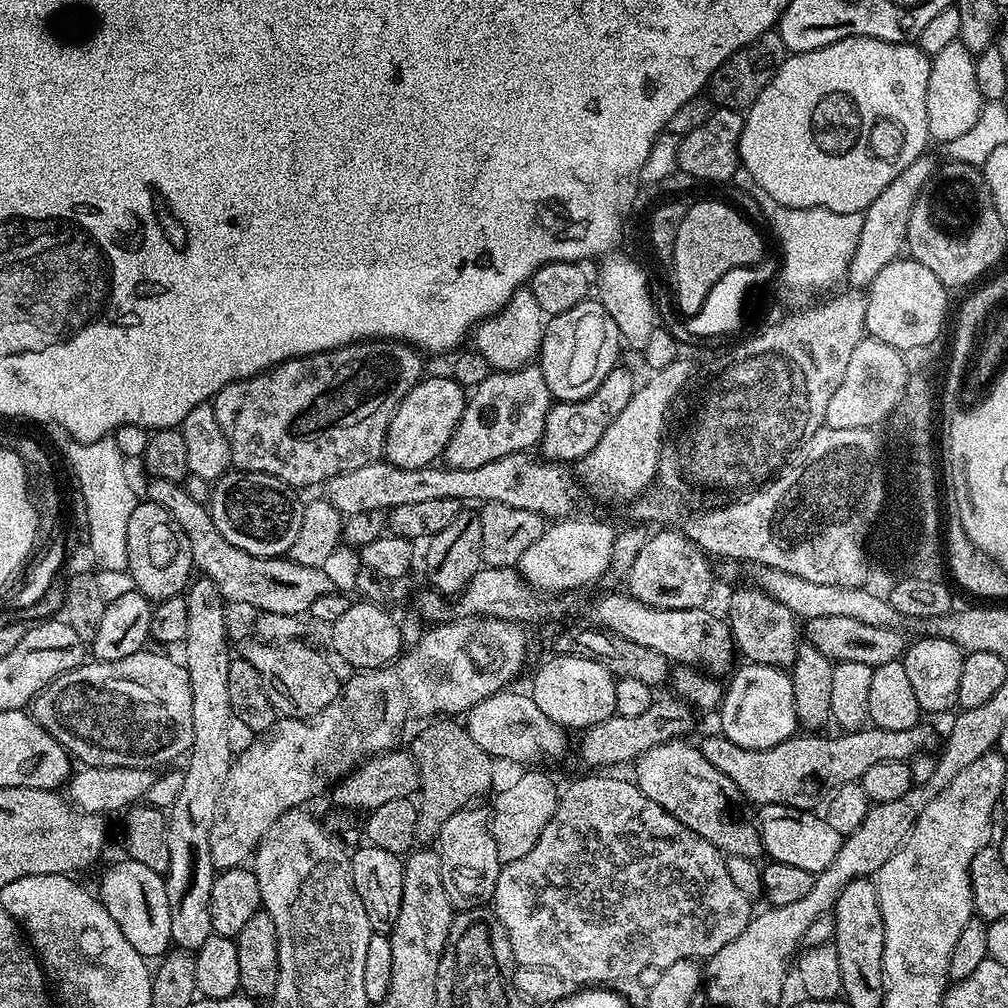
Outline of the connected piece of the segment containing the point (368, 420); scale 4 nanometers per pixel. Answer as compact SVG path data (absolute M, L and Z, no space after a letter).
M357 340L355 344L347 344L341 348L335 348L329 352L315 352L309 356L299 356L293 360L284 360L280 364L274 364L266 372L259 372L257 376L251 376L245 380L230 382L211 401L214 414L218 418L218 426L226 434L226 442L230 446L232 455L232 468L241 472L257 472L278 478L293 490L308 488L311 484L323 485L325 481L336 475L345 474L346 471L357 470L372 461L379 461L384 454L384 439L386 430L390 426L390 418L394 414L396 405L406 398L406 394L425 375L425 357L410 344L403 340Z

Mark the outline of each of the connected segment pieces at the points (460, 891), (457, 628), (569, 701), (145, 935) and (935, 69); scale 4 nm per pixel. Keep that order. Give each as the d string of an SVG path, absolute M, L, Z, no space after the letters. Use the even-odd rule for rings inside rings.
M480 806L459 808L450 814L438 837L442 886L446 889L446 898L450 898L453 909L462 912L471 908L483 908L491 901L502 867L498 858L498 846L494 846L489 809L476 807Z
M461 616L437 623L424 630L420 640L397 656L392 663L382 668L357 671L349 680L345 679L340 695L318 715L306 720L277 719L272 729L257 739L260 740L257 744L250 745L241 756L239 753L229 766L211 823L212 863L220 870L245 865L255 853L261 838L282 814L307 805L304 803L325 787L326 790L343 780L369 756L378 756L381 752L395 749L396 739L407 720L412 720L415 716L436 718L441 714L456 718L468 713L483 699L505 691L524 662L523 630L525 631L517 621L500 620L497 616Z
M577 656L551 657L536 672L532 680L530 695L538 704L538 709L565 730L583 730L598 722L606 722L606 718L616 715L614 694L617 677L613 676L606 666L594 662L590 658Z
M127 858L121 864L108 868L100 880L98 898L104 903L105 910L118 922L118 930L126 934L126 942L138 950L145 958L160 958L169 951L172 944L170 930L170 902L166 894L164 876L159 872L142 866L142 862L134 862Z
M960 41L946 46L932 59L930 78L927 79L926 116L929 137L938 144L953 141L966 134L978 120L984 105L981 91L974 79L974 56Z

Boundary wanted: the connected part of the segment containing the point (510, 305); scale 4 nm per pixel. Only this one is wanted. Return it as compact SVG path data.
M521 286L508 301L492 316L487 316L475 325L474 351L486 358L489 369L497 372L513 372L537 359L540 343L544 337L546 315L538 306L537 299L528 286Z

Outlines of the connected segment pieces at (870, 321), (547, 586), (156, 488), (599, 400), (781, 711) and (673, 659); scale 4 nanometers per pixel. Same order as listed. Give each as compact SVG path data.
M897 258L887 264L874 278L874 282L866 289L866 322L864 323L867 335L874 340L886 342L886 346L894 346L902 351L915 348L923 350L927 344L932 344L940 336L944 328L944 315L948 312L949 289L926 266L911 258Z
M560 518L549 523L544 533L522 554L518 571L530 587L549 594L564 594L568 588L588 584L595 576L609 571L611 546L616 532L600 520Z
M175 480L147 481L142 496L149 504L162 506L182 526L195 571L214 584L225 601L245 604L248 608L258 608L259 613L270 615L297 616L307 613L309 606L322 594L333 591L334 584L324 568L298 566L284 556L255 556L246 550L238 550L214 526L214 518L208 504L194 502L186 494L183 483Z
M617 366L610 370L610 374L606 374L606 378L598 386L598 390L594 390L586 398L561 400L553 403L544 419L544 429L538 443L539 455L549 461L569 462L568 460L572 460L572 462L578 462L598 444L598 438L602 438L602 434L606 432L606 426L610 426L610 422L614 422L614 418L618 418L618 414L622 414L622 410L626 410L626 402L630 402L632 393L636 391L637 387L637 381L632 381L631 374L623 366Z
M747 662L741 665L740 669L737 667L731 673L732 681L724 688L724 699L720 701L718 709L719 731L730 742L746 750L773 748L797 735L791 675L783 668L771 668L769 665Z
M621 591L598 597L592 608L592 616L599 627L616 636L630 638L630 642L650 646L650 650L658 650L658 654L662 654L673 665L699 668L720 678L724 671L727 673L733 667L732 632L727 619L720 617L719 620L707 610L704 606L680 610L647 608Z

